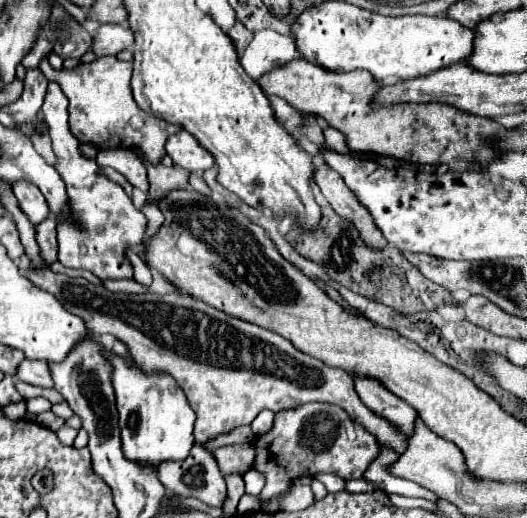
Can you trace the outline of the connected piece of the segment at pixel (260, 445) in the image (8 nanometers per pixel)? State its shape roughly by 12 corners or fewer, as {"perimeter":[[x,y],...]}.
{"perimeter":[[330,403],[276,413],[250,443],[260,497],[294,479],[362,477],[378,439]]}

